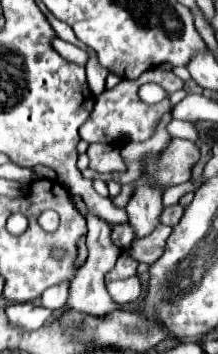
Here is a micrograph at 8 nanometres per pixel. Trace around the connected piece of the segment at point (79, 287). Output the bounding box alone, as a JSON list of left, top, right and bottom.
[67,208,123,318]

